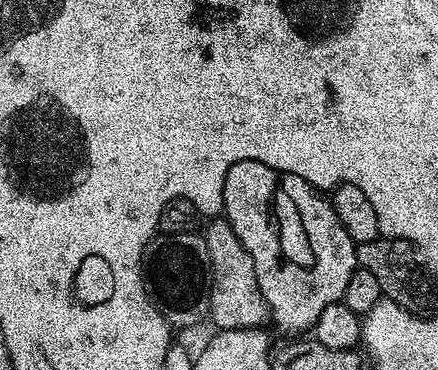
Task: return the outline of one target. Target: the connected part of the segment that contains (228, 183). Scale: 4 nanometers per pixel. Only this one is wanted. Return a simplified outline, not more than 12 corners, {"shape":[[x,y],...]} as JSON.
{"shape":[[255,160],[225,221],[255,260],[272,325],[312,331],[357,247],[332,201]]}

